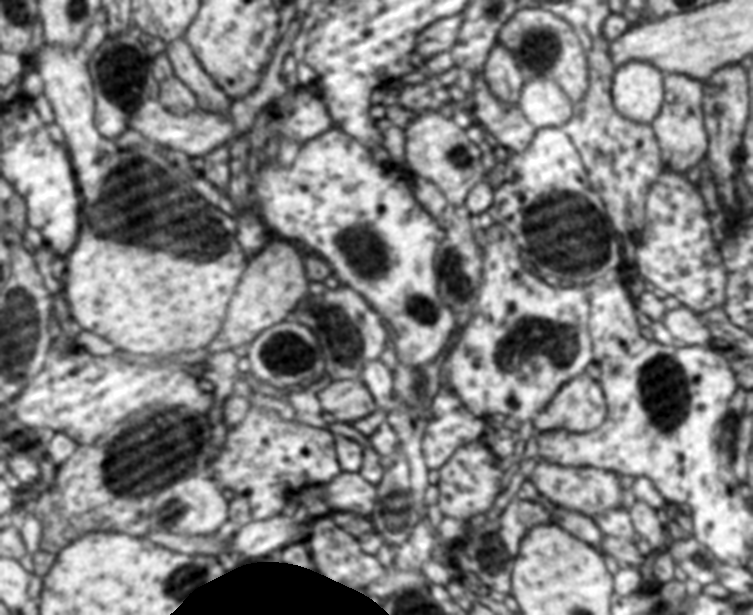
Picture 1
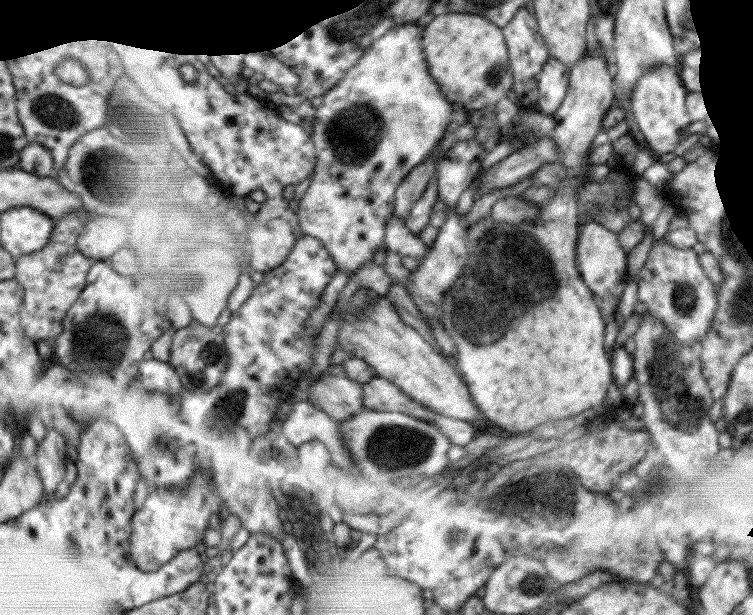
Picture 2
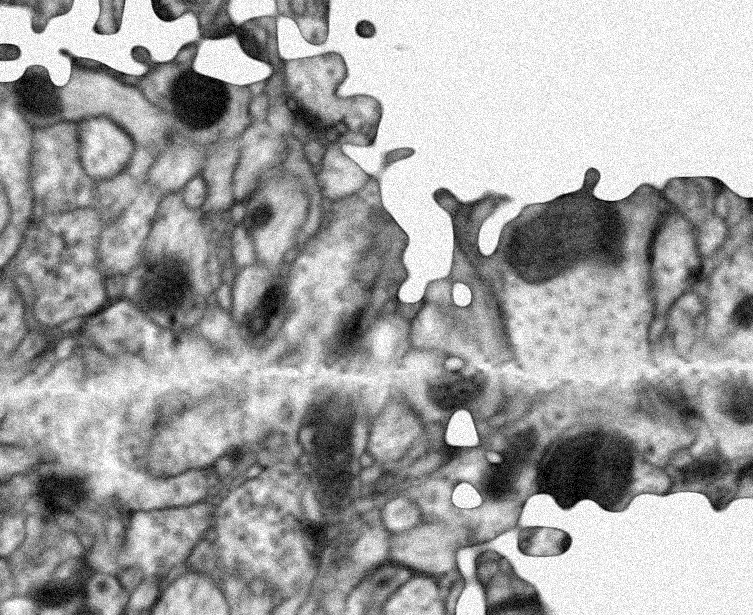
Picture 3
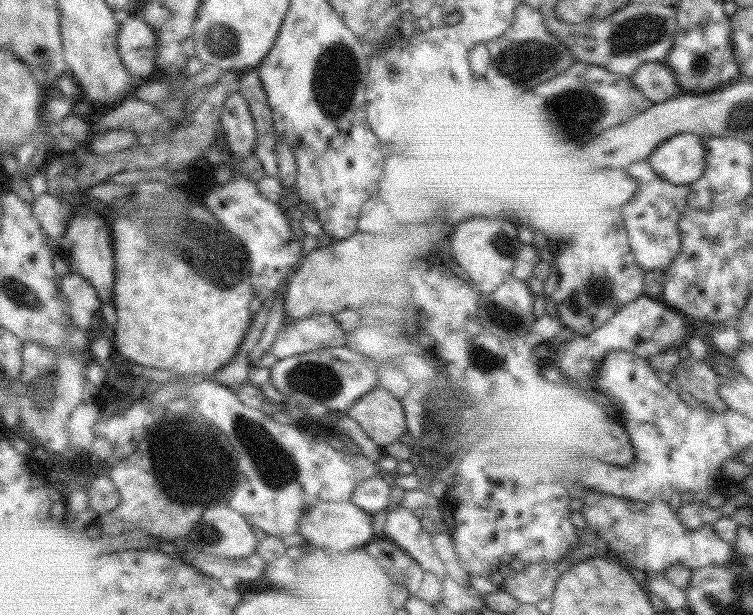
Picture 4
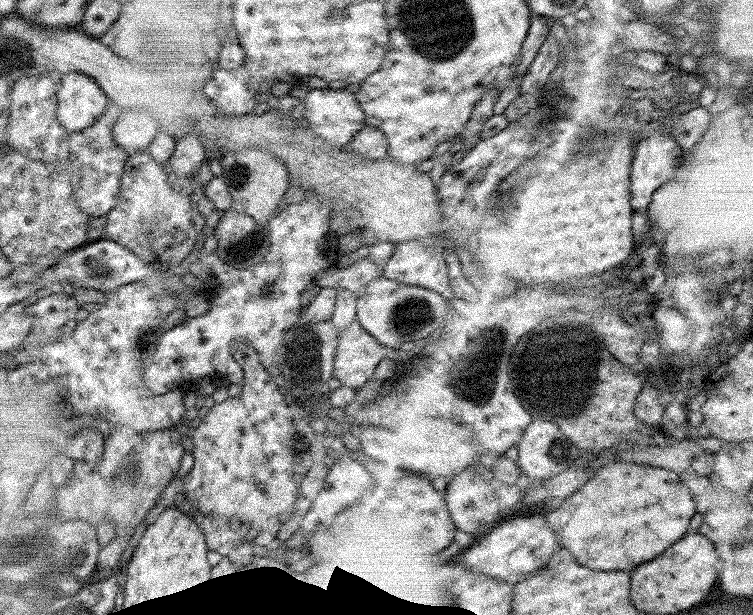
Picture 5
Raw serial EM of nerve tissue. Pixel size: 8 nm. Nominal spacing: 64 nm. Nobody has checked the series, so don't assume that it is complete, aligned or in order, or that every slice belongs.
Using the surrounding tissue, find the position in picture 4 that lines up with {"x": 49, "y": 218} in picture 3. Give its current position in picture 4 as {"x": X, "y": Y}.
{"x": 737, "y": 214}

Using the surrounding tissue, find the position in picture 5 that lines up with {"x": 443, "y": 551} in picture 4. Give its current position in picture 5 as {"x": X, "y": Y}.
{"x": 306, "y": 501}

